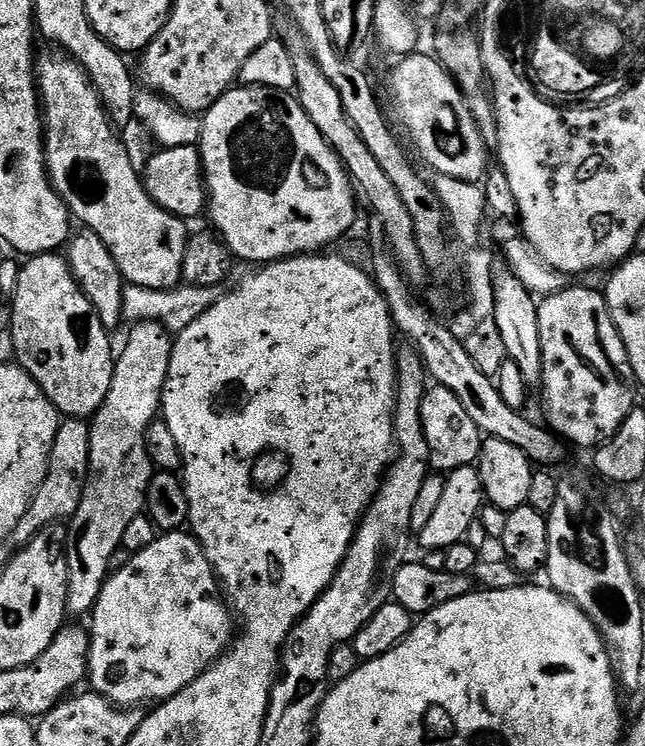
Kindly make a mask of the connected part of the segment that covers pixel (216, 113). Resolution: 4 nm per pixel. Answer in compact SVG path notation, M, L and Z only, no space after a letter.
M233 86L225 92L222 99L218 102L214 102L214 106L208 109L207 112L203 113L202 123L200 126L200 142L198 145L200 149L200 163L204 170L204 182L206 185L207 195L210 197L210 212L212 208L212 220L216 223L215 231L219 233L225 244L228 246L228 251L232 253L233 257L237 261L240 260L253 260L256 266L263 266L265 264L273 263L277 260L287 260L289 256L307 256L309 254L319 253L327 244L332 244L335 240L343 241L345 237L349 235L348 231L352 228L352 223L356 220L356 196L358 200L358 192L352 183L352 177L348 175L348 171L344 169L344 164L336 156L336 152L326 142L326 138L322 138L322 134L318 134L318 126L314 126L314 122L310 122L310 118L306 114L306 110L302 110L300 101L296 99L292 92L279 92L273 88L250 88L247 86Z

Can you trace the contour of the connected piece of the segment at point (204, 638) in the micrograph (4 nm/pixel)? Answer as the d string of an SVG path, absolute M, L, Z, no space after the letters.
M177 530L157 535L156 540L150 542L150 546L146 546L146 550L133 552L126 567L109 575L108 580L102 586L102 594L90 613L92 628L90 627L88 641L86 680L91 691L97 692L99 696L105 696L111 704L117 706L145 706L144 704L152 706L157 702L169 700L174 694L178 694L183 688L190 686L190 682L197 680L211 664L216 663L228 651L234 639L234 631L232 632L232 624L234 628L233 613L226 607L223 599L216 600L216 592L218 596L216 571L212 568L212 563L206 558L204 548L196 541L196 537L187 531Z

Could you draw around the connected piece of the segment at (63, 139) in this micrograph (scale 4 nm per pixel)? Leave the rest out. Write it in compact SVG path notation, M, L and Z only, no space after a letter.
M48 50L52 52L41 51L36 58L36 75L38 77L38 91L40 93L40 107L42 109L42 119L44 122L44 165L48 167L48 180L52 183L52 189L64 200L65 206L70 210L71 215L77 221L80 220L85 229L94 234L98 234L98 238L102 238L102 242L106 242L106 250L110 250L110 254L114 254L114 262L118 262L118 270L124 275L125 281L134 287L146 287L150 290L166 291L169 288L175 288L182 280L182 258L184 257L184 246L188 243L190 235L189 229L186 230L185 221L180 217L170 214L166 210L162 210L158 206L158 202L154 202L150 198L150 194L146 194L144 182L141 173L132 165L132 156L128 153L128 148L119 140L117 129L108 118L107 112L104 111L102 102L98 98L98 94L94 90L94 86L90 82L90 78L86 74L86 70L82 70L82 66L77 60L72 59L67 52L63 50Z

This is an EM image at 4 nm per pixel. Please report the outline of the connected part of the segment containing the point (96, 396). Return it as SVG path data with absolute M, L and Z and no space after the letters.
M45 254L43 256L34 256L27 263L20 269L16 293L10 298L10 304L12 304L12 348L16 351L17 356L15 356L15 359L20 367L25 368L31 374L34 382L38 382L38 386L44 391L46 398L50 398L50 402L56 407L56 411L60 413L61 417L91 418L95 416L96 411L102 406L106 394L110 394L110 382L112 381L112 369L114 367L114 348L112 352L112 340L108 337L111 336L109 329L104 328L98 314L94 314L94 306L90 306L86 294L73 278L67 259L63 255Z

